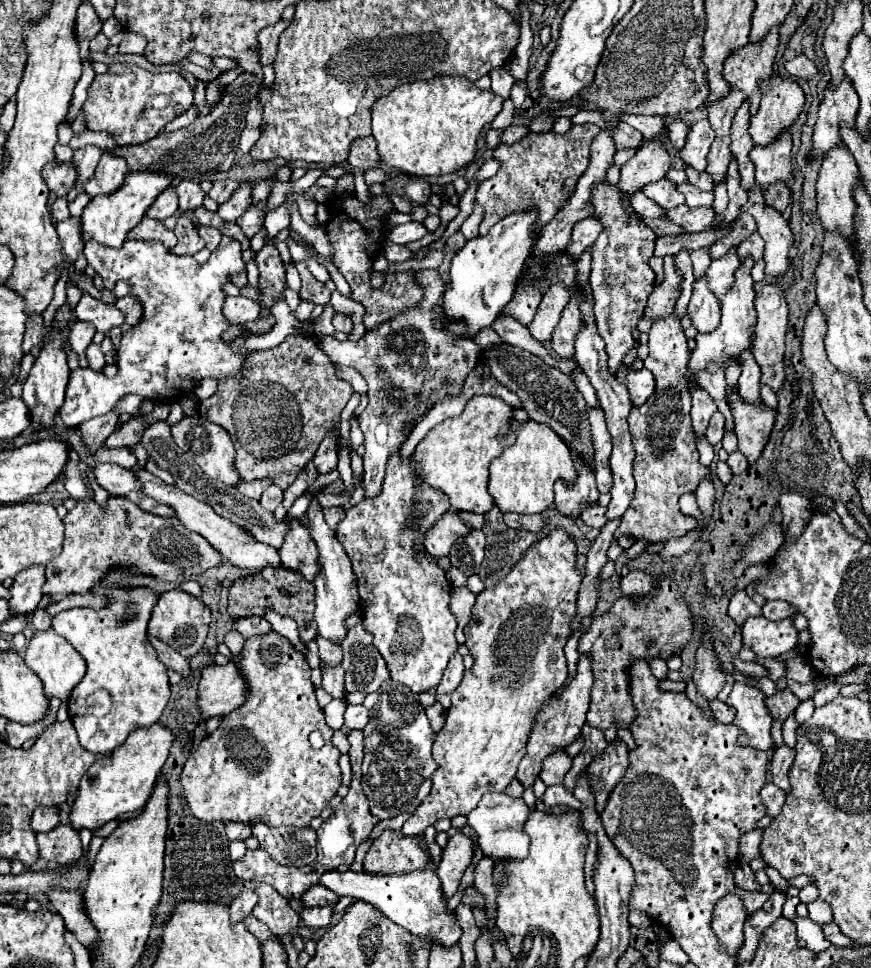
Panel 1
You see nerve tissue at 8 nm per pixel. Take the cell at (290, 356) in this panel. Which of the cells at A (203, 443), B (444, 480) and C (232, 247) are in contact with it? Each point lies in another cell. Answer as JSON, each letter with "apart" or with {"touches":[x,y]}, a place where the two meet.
{"A":{"touches":[229,437]},"B":"apart","C":{"touches":[239,370]}}

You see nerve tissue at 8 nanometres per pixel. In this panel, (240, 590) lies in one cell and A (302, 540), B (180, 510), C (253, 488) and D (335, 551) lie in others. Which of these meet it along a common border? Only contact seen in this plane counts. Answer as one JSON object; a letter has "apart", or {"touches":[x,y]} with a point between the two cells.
{"A":{"touches":[297,570]},"B":{"touches":[272,566]},"C":"apart","D":{"touches":[315,607]}}

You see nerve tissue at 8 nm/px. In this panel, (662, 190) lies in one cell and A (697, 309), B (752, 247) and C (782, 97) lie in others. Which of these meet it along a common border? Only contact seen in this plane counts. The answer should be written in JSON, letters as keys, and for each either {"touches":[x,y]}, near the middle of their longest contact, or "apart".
{"A":"apart","B":"apart","C":"apart"}

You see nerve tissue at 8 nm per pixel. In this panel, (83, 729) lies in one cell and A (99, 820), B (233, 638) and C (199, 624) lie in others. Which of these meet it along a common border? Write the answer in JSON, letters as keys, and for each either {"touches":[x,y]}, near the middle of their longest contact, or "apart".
{"A":{"touches":[131,733]},"B":"apart","C":{"touches":[150,617]}}

